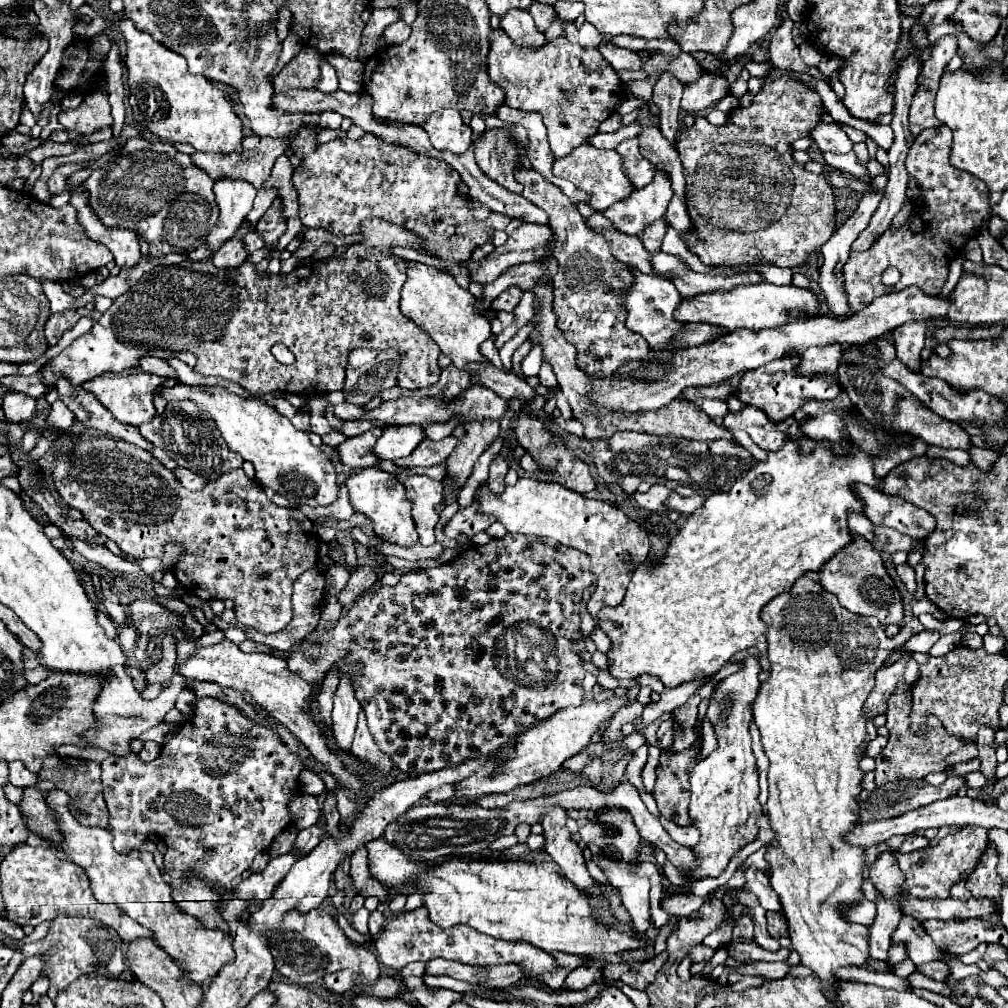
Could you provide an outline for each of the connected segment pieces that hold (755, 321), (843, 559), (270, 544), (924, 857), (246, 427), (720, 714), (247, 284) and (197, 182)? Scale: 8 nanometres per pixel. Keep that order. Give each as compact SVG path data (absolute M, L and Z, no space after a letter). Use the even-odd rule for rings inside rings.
M757 283L757 285L737 285L731 291L709 291L701 293L689 299L681 299L677 305L673 317L679 323L711 323L725 327L729 331L735 329L769 329L769 327L779 327L789 321L787 309L801 307L807 317L815 317L819 313L819 299L811 289L799 289L799 287L777 287L773 283Z
M853 535L853 541L837 551L825 565L819 569L819 583L825 591L833 593L839 603L857 615L875 615L881 625L895 623L899 625L903 619L901 595L889 577L881 555L871 547L871 543L859 535Z
M91 437L91 439L83 439L83 441L79 441L77 445L73 445L71 451L57 451L57 457L55 457L53 467L51 467L51 477L53 477L55 489L57 489L57 493L61 495L61 499L63 499L69 507L81 511L83 519L85 519L97 533L103 533L105 537L109 537L111 541L115 541L125 553L129 553L129 555L133 555L133 557L139 557L139 559L143 559L143 557L161 557L165 543L169 543L169 541L181 543L181 545L185 547L185 551L183 551L181 559L179 559L177 565L175 565L175 575L177 575L179 583L181 583L183 587L189 587L189 593L201 597L203 601L211 601L211 599L223 599L223 601L225 601L225 599L231 599L231 601L235 603L235 617L237 617L237 621L239 621L241 625L257 627L257 629L263 631L263 633L277 633L277 631L281 631L281 629L287 627L289 615L293 615L293 613L291 613L293 583L295 583L295 579L297 579L303 571L307 571L309 567L315 567L315 565L317 565L315 525L313 525L307 517L303 517L303 513L297 511L297 509L285 509L285 507L273 505L273 503L265 497L265 493L261 491L261 487L257 487L255 481L249 481L249 479L247 479L247 475L245 475L243 469L233 469L233 471L225 473L223 477L219 477L217 481L211 481L205 489L191 493L191 491L183 489L183 487L177 483L177 479L173 479L173 471L165 469L149 451L139 449L139 447L135 447L135 445L129 445L127 441L115 441L115 439L107 439L107 437Z
M963 827L957 833L949 833L945 839L941 839L933 847L925 847L925 849L911 851L911 853L895 851L895 861L905 875L905 883L901 885L901 889L911 893L913 897L947 899L951 893L951 887L975 871L987 843L989 839L983 827Z
M177 383L171 389L161 391L167 403L193 401L201 411L201 419L213 421L227 447L241 455L243 461L251 461L255 467L255 479L261 487L271 487L275 493L287 497L291 503L307 503L311 507L331 505L337 499L339 485L333 471L333 463L327 455L313 447L309 435L291 425L291 421L271 407L261 397L243 397L227 391L225 387L189 387Z
M747 657L743 663L743 671L729 675L713 693L713 699L707 709L707 717L715 729L717 749L709 753L689 775L691 783L691 801L689 801L689 817L691 825L699 829L701 839L695 847L691 847L697 869L681 871L689 881L719 877L731 855L743 849L747 843L757 839L757 819L763 813L761 803L757 803L758 773L756 759L751 753L751 737L749 737L749 719L751 703L757 697L761 665L755 657Z
M369 219L363 223L363 243L351 245L341 257L325 259L325 269L317 263L299 265L289 275L265 275L257 273L253 263L243 263L233 271L219 271L211 261L189 261L181 265L171 265L165 269L153 269L145 279L141 279L131 291L117 297L113 305L103 313L103 317L93 325L93 329L75 339L67 349L53 357L43 369L43 385L51 391L55 381L65 377L71 385L83 385L103 373L121 373L135 367L137 359L153 355L159 359L177 357L179 353L191 351L197 357L195 373L201 377L223 377L251 395L267 395L271 391L295 393L303 397L313 397L315 393L339 391L345 381L345 359L351 349L366 347L387 351L391 347L399 349L399 368L397 386L413 391L431 387L439 381L437 345L427 339L425 331L417 331L409 319L399 311L401 283L405 281L405 259L391 253L393 245L421 249L421 239L409 235L405 229L385 223L381 219ZM275 343L285 343L295 355L295 363L281 365L273 355L271 347Z
M141 137L129 139L109 163L93 169L83 189L89 193L89 207L105 227L135 231L149 243L153 257L193 251L191 247L199 245L199 227L203 227L199 223L205 223L209 231L219 215L213 181L193 167L189 155L175 151L171 143L151 143Z

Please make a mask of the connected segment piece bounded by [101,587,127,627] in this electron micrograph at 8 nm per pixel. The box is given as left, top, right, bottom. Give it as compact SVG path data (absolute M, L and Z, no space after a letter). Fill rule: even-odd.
M101 587L101 595L103 595L103 607L105 607L105 611L111 615L113 623L115 623L117 627L125 625L127 613L125 613L125 605L119 601L117 593L111 591L111 589L107 589L107 587Z

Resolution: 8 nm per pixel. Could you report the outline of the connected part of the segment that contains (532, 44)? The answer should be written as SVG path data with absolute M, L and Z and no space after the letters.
M509 11L509 15L505 15L501 25L517 47L539 49L547 43L545 35L535 29L535 23L529 11Z

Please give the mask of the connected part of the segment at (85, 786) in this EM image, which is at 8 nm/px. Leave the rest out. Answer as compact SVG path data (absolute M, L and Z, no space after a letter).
M49 755L39 773L37 773L39 781L51 781L55 783L57 789L65 791L71 801L81 807L81 811L85 811L85 825L89 827L109 827L109 813L103 801L103 787L101 787L101 767L95 761L87 761L87 759L73 759L73 757L59 757L59 755Z

